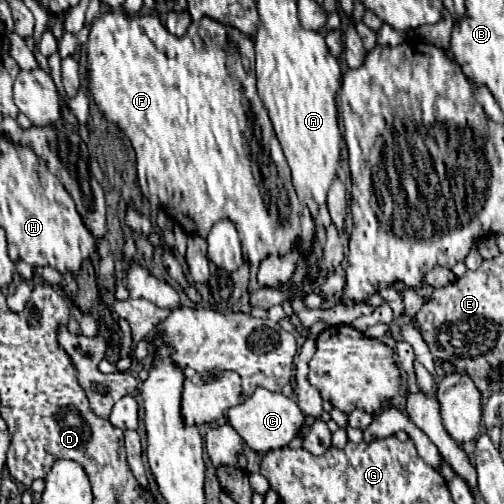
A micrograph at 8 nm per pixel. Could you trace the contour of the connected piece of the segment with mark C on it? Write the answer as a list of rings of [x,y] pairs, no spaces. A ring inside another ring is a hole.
[[[258,388],[242,404],[230,408],[226,418],[228,418],[228,424],[244,438],[248,448],[262,454],[268,450],[284,448],[294,438],[296,430],[300,430],[304,424],[304,416],[292,398],[286,398],[280,392],[270,392],[266,388]]]

